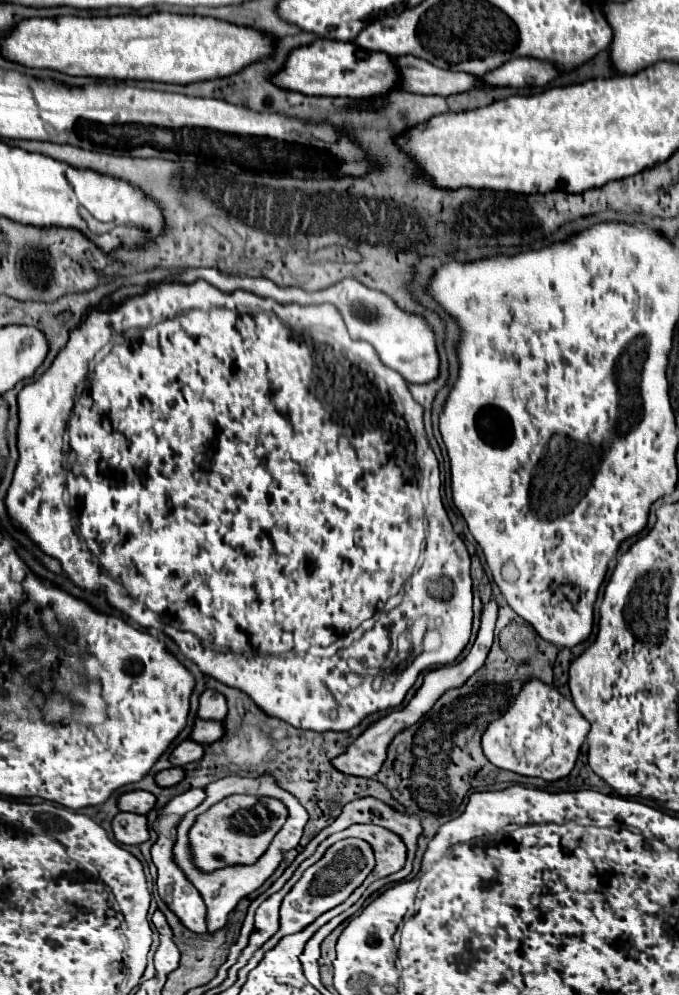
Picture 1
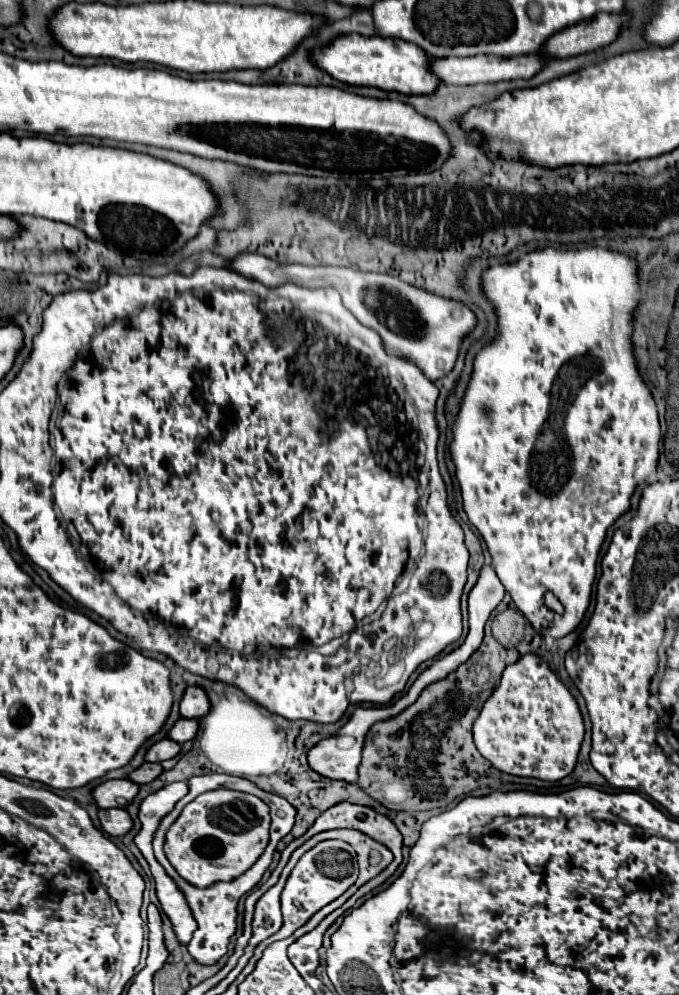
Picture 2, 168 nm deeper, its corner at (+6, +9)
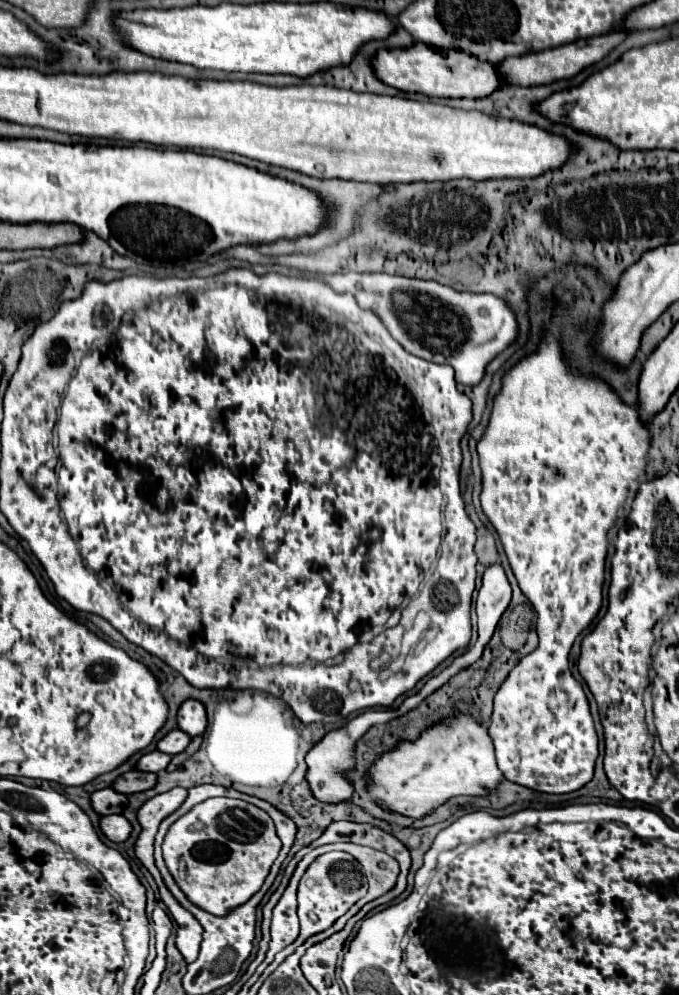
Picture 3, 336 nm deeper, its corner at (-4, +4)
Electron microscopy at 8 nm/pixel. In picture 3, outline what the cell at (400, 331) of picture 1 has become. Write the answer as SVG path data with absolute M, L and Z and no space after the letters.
M348 272L322 278L334 290L354 294L362 308L374 310L408 352L436 364L450 364L460 384L478 384L484 378L486 366L518 338L518 320L512 306L494 294L458 292L434 280L392 276L386 272Z

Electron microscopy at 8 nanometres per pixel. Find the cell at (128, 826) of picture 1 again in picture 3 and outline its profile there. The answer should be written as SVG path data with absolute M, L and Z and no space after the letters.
M110 814L110 816L102 816L100 818L100 830L104 832L104 836L108 840L124 842L130 836L132 826L122 814Z

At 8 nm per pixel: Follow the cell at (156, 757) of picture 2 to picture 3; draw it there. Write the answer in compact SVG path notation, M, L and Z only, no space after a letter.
M158 750L148 752L148 754L144 754L144 756L138 760L136 770L142 770L142 772L154 772L154 774L158 774L158 772L162 772L162 770L168 766L170 758L172 758L172 756L162 754L162 752L158 752Z

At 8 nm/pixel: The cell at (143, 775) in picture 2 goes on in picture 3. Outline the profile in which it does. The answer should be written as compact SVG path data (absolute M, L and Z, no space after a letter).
M130 770L122 776L118 776L110 788L128 796L134 792L144 792L144 790L152 788L154 784L156 784L156 774L142 774L138 770Z

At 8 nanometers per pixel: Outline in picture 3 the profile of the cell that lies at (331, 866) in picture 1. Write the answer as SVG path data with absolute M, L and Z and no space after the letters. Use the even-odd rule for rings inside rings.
M328 852L328 854L322 854L320 858L316 858L316 862L306 870L306 874L302 876L300 886L298 886L300 936L296 938L294 944L290 944L288 948L284 948L282 952L276 954L276 960L268 966L268 972L274 970L276 966L280 966L310 936L330 928L342 914L346 914L350 910L350 906L354 906L366 894L366 890L368 890L368 886L366 886L366 876L362 872L362 866L350 854L346 854L346 852ZM332 874L334 874L334 878L332 878ZM346 886L350 886L350 888L346 888Z

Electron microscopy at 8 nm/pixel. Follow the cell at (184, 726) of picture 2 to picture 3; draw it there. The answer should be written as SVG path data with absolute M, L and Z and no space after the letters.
M172 730L172 732L168 732L160 742L158 742L158 750L162 750L164 754L170 754L170 756L174 756L174 754L180 754L188 744L190 744L190 736L188 734L182 734L182 730Z

